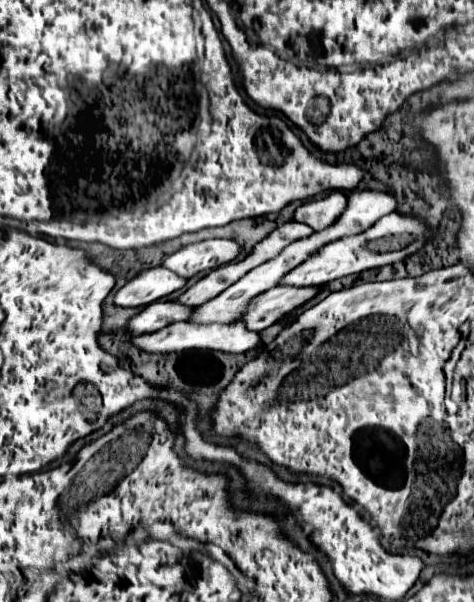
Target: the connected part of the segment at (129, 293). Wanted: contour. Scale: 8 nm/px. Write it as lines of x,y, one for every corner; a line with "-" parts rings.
164,266
146,268
142,272
138,272
132,280
128,280
116,292
114,304
118,304
118,306
132,306
132,308
148,306
150,302
180,290
184,284
186,284
184,278
180,278
178,274
170,272

